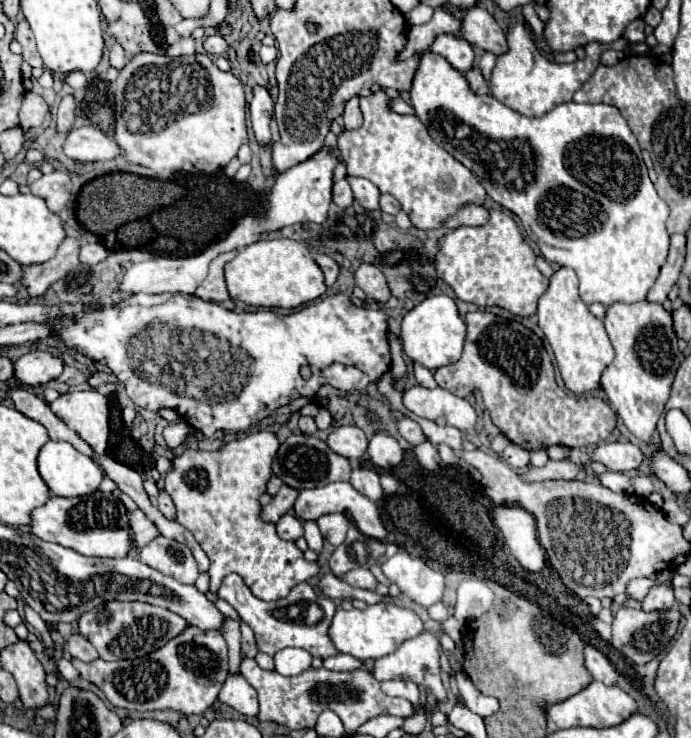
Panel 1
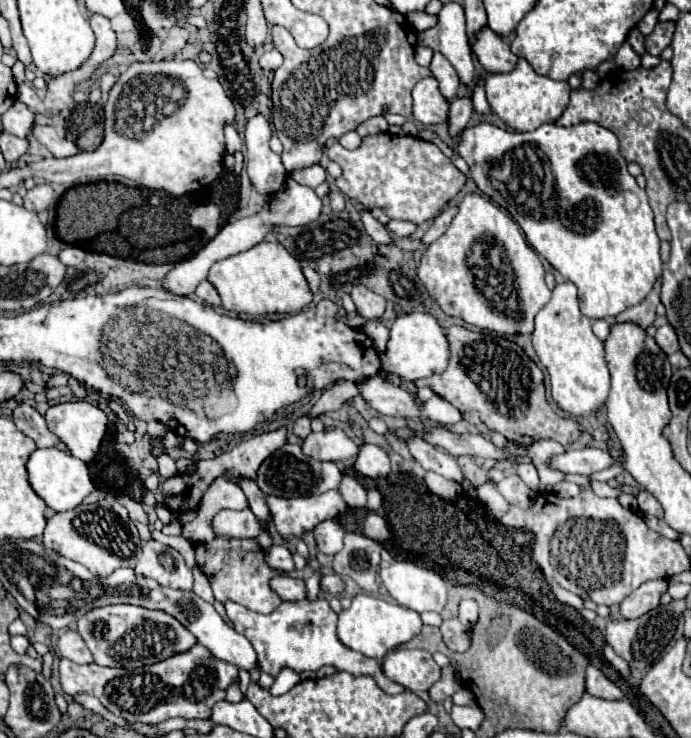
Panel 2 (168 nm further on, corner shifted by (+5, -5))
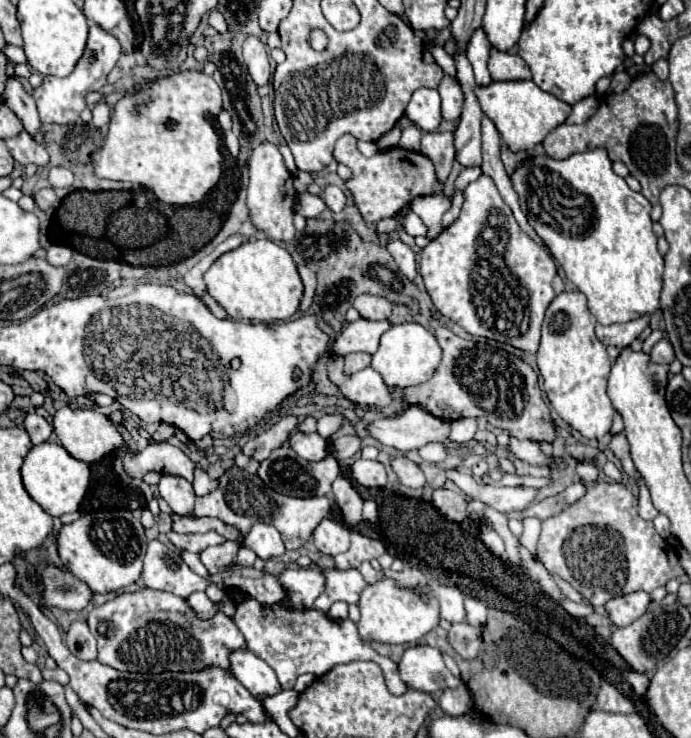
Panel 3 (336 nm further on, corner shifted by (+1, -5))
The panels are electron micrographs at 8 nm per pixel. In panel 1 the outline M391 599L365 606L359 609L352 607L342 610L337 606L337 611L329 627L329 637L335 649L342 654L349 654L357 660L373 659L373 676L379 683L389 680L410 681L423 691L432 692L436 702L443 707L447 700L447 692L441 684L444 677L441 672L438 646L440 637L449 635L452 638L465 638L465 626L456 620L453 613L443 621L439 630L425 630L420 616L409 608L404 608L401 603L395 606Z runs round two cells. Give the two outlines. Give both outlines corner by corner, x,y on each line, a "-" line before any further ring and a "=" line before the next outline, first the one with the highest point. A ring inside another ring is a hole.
391,599
365,606
359,609
352,607
342,610
337,606
337,611
329,627
329,637
335,649
342,654
349,654
357,660
381,658
392,654
401,646
402,642
414,638
422,632
423,622
420,616
409,608
404,608
401,603
395,606
=
453,613
442,622
439,630
425,630
423,629
419,635
414,638
409,638
405,642
401,643
401,646
395,650
392,654
376,658
374,660
373,676
379,683
389,680
403,680
410,681
416,684
423,691
432,692
435,695
436,702
440,707
443,707
443,702
447,700
447,692
441,684
441,680
444,681
444,677
441,672
440,656
438,646
440,644
440,637
443,635
449,635
452,638
459,639
457,636
461,636
461,639
465,638
465,626
461,625
456,620

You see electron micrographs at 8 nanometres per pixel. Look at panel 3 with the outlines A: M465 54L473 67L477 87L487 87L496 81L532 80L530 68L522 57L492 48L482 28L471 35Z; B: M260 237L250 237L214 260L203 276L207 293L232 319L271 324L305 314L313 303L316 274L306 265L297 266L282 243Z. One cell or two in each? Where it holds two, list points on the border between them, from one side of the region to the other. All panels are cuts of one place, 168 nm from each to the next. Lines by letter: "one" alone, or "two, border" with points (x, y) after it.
A: two, border (493, 48), (487, 60), (487, 69), (493, 81)
B: two, border (297, 266), (297, 273), (302, 284), (302, 295), (298, 306), (299, 314)

